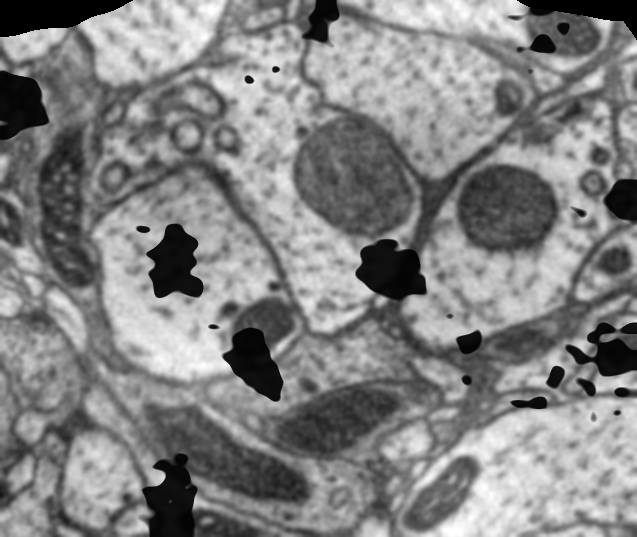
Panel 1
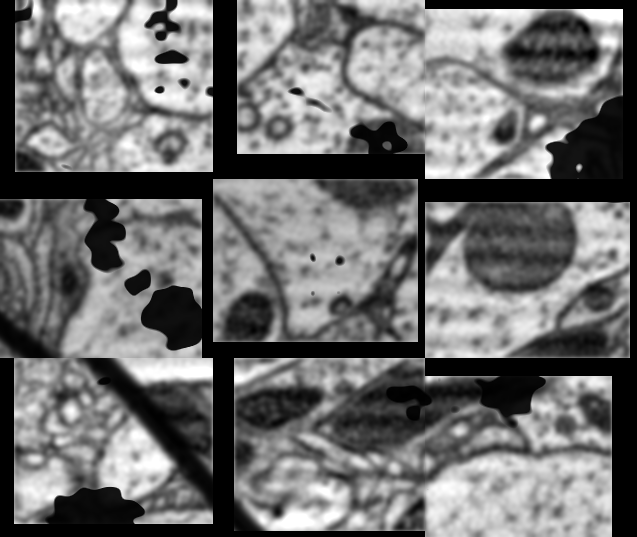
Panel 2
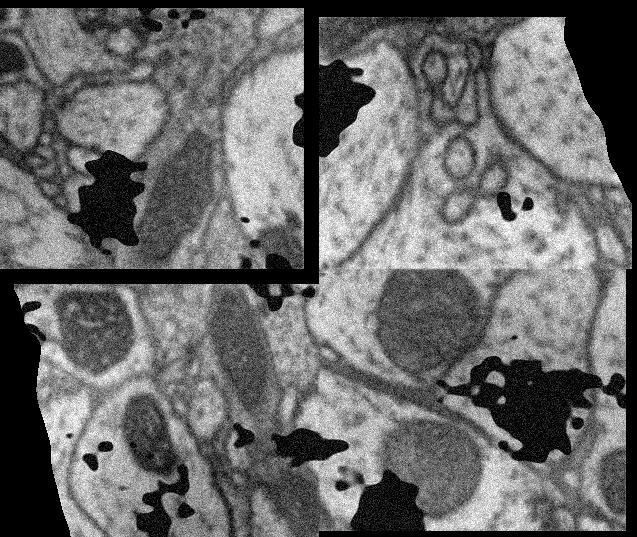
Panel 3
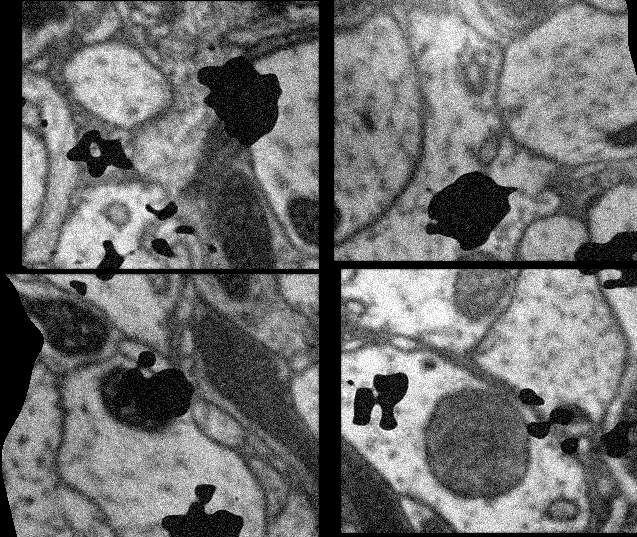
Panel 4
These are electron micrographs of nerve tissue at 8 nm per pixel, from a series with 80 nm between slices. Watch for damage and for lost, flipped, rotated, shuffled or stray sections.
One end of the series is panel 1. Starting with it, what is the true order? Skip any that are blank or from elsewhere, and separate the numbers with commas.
1, 3, 2, 4

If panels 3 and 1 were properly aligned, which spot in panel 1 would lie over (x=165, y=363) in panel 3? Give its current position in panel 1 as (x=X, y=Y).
(x=371, y=500)

